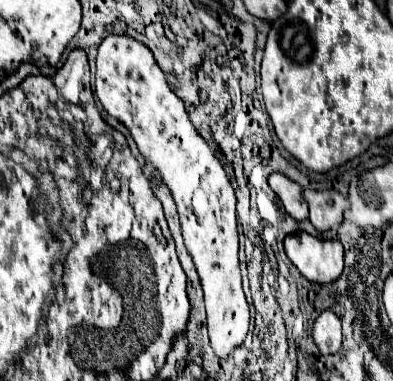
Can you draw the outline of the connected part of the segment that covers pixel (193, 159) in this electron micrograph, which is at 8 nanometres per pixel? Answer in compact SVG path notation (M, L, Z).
M111 34L107 40L105 78L99 82L103 86L99 84L97 98L105 112L127 126L143 158L161 172L163 182L175 198L183 240L205 292L209 340L217 358L227 360L235 348L243 346L249 332L249 302L241 284L235 192L223 164L189 122L183 100L169 88L153 52L143 42Z

